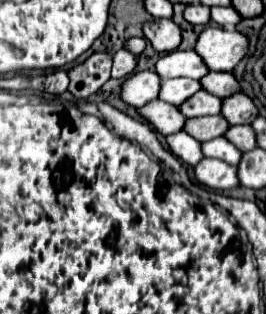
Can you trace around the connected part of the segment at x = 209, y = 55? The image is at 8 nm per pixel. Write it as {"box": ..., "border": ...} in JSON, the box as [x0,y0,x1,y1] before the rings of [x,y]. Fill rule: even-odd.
{"box":[194,27,248,71],"border":[[[206,27],[194,45],[194,51],[202,57],[210,71],[232,71],[234,65],[246,55],[248,39],[236,29]]]}

